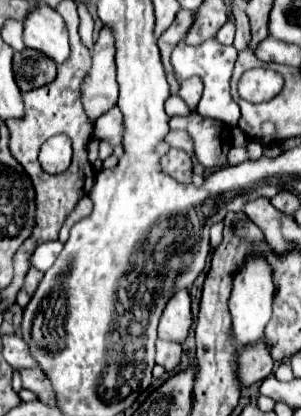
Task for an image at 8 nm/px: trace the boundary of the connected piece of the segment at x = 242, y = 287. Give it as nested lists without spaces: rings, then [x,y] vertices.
[[[249,254],[249,258],[245,258],[245,264],[241,266],[239,274],[235,274],[233,292],[229,298],[229,312],[231,312],[231,320],[233,320],[231,332],[233,332],[233,342],[237,346],[249,344],[263,336],[263,330],[273,312],[273,294],[275,294],[275,286],[273,286],[271,264],[261,254],[255,254],[255,256]]]

